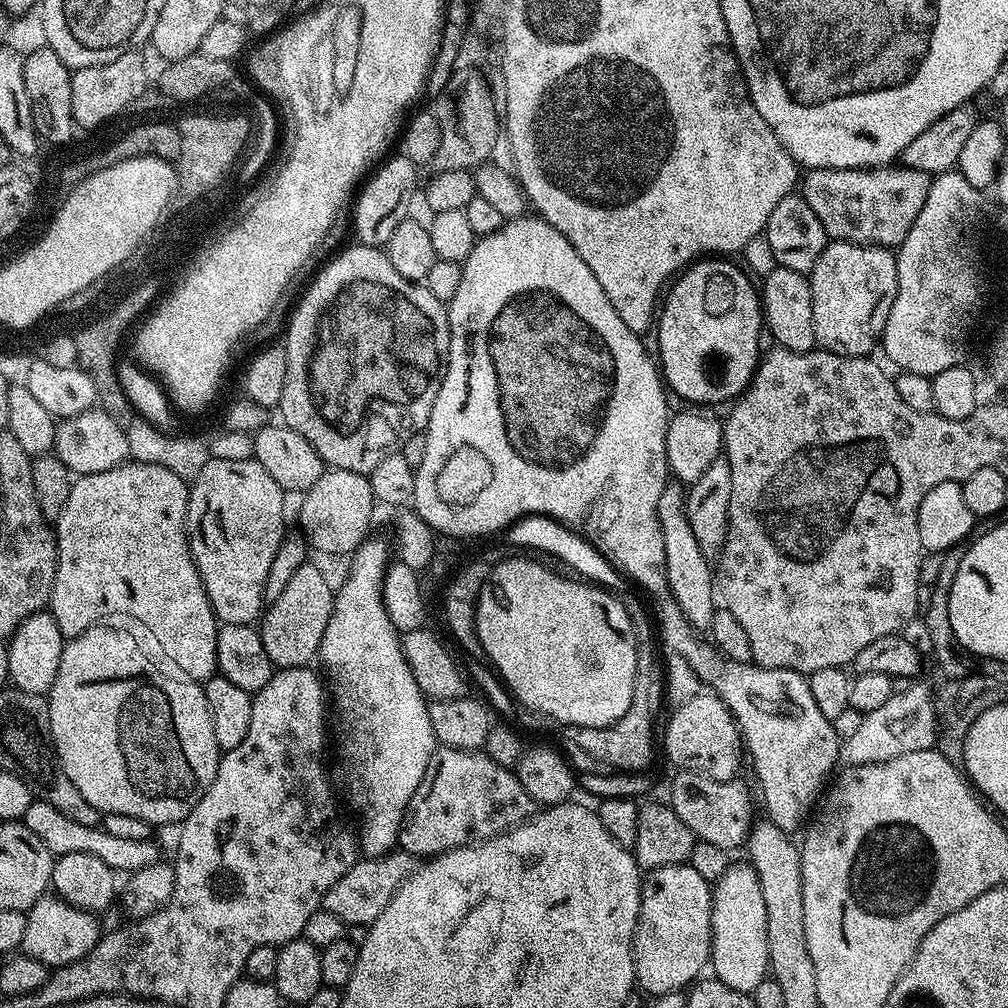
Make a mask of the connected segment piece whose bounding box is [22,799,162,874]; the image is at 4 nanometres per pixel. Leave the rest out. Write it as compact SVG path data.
M33 799L30 810L26 810L22 823L46 845L46 850L50 850L53 857L78 854L79 852L94 854L94 858L102 858L102 862L106 862L106 866L110 866L120 874L142 870L143 867L155 864L162 856L156 849L155 839L130 842L126 838L117 838L115 834L106 834L103 827L82 826L78 822L74 822L74 818L66 818L66 814L62 814L62 810L54 810L54 806L50 806L44 800Z

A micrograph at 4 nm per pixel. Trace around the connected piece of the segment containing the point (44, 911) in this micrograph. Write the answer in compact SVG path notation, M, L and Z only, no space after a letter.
M46 894L32 908L27 911L26 934L22 938L20 952L30 958L38 958L50 970L61 968L70 962L78 962L102 938L100 924L95 915L91 912L83 912L81 908L76 908L60 899L55 894Z

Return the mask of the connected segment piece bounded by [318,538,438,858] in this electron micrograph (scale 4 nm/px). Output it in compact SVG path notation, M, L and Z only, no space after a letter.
M375 538L367 539L355 552L351 553L351 560L352 565L348 568L348 577L341 582L340 588L338 584L334 592L330 622L326 622L326 634L322 634L318 660L319 663L324 663L325 673L323 672L323 675L330 685L330 700L331 703L332 700L336 703L336 712L340 715L340 756L344 759L344 780L348 783L348 800L352 803L353 810L360 815L358 848L365 857L375 858L386 856L397 847L404 815L414 798L414 794L418 790L418 782L422 782L422 774L426 774L426 766L430 762L430 758L436 753L438 741L434 730L430 726L430 714L428 713L429 701L426 699L424 693L420 691L418 682L414 682L414 674L410 674L410 666L404 657L401 633L396 631L394 622L390 622L390 614L386 614L386 606L384 605L384 575L388 572L388 565L390 563L389 541L387 544L384 540L375 540Z

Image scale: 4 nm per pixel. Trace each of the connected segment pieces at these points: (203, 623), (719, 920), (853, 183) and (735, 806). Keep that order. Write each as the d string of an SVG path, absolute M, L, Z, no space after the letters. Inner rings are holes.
M125 462L105 472L73 479L70 498L66 498L66 506L54 522L56 577L50 611L66 638L109 618L141 620L165 658L177 668L175 671L193 682L203 682L218 672L218 621L188 544L189 487L189 481L169 468L139 462Z
M747 862L729 863L726 874L714 881L712 888L712 955L710 968L715 979L739 992L753 993L755 987L770 972L768 967L768 939L766 938L766 902L762 899L762 886L758 874Z
M903 166L814 168L803 173L802 195L810 202L810 210L818 214L818 222L822 222L829 241L845 240L895 249L910 234L914 218L926 206L926 194L930 194L932 182L929 173Z
M680 770L672 780L672 789L666 796L667 803L672 805L674 814L690 826L697 840L714 842L714 846L722 846L729 850L743 849L752 832L752 792L743 784L743 779L712 780L709 776L701 776L699 772Z

